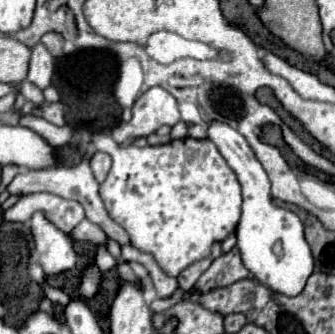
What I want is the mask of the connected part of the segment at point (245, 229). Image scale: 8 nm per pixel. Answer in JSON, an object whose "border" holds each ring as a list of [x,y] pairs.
{"border":[[[211,122],[209,140],[227,160],[243,188],[243,212],[235,230],[243,264],[247,266],[251,276],[257,278],[261,284],[285,296],[299,296],[299,292],[303,292],[307,284],[307,278],[311,276],[311,272],[315,272],[313,254],[309,250],[309,244],[305,242],[301,220],[295,212],[273,204],[269,194],[269,178],[263,166],[259,164],[257,156],[249,148],[247,140],[237,130],[221,122]]]}

